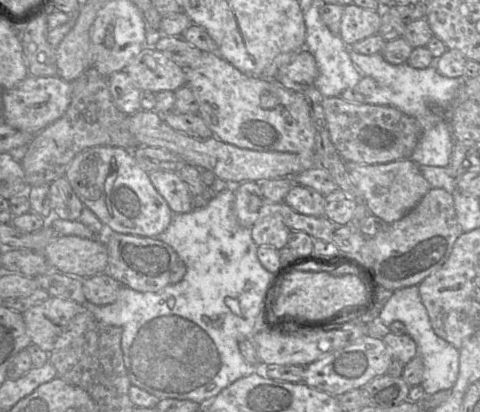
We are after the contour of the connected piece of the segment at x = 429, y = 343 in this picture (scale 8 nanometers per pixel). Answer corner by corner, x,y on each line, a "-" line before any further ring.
418,285
393,291
392,296
379,310
377,317
368,321
366,335
382,339
390,333
389,325
394,321
400,321
405,325
407,334
417,345
417,354
422,358
424,364
421,386
425,394
432,395
441,390
450,390
458,377
459,350
434,332
427,309
422,303

